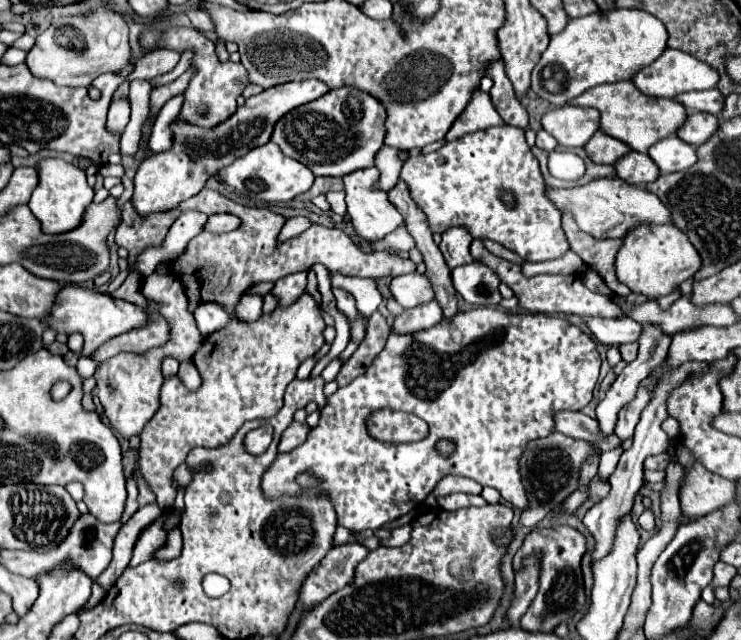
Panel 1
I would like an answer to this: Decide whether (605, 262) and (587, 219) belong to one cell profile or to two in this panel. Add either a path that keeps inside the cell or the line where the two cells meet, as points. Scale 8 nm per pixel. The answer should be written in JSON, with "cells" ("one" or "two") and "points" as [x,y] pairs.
{"cells":"two","points":[[563,210],[571,213],[579,228],[585,234],[593,236],[593,238],[624,239]]}

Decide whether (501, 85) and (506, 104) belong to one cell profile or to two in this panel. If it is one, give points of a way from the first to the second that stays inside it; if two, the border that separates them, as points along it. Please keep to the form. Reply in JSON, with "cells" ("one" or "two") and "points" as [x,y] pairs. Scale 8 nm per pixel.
{"cells":"one","points":[[506,94]]}

